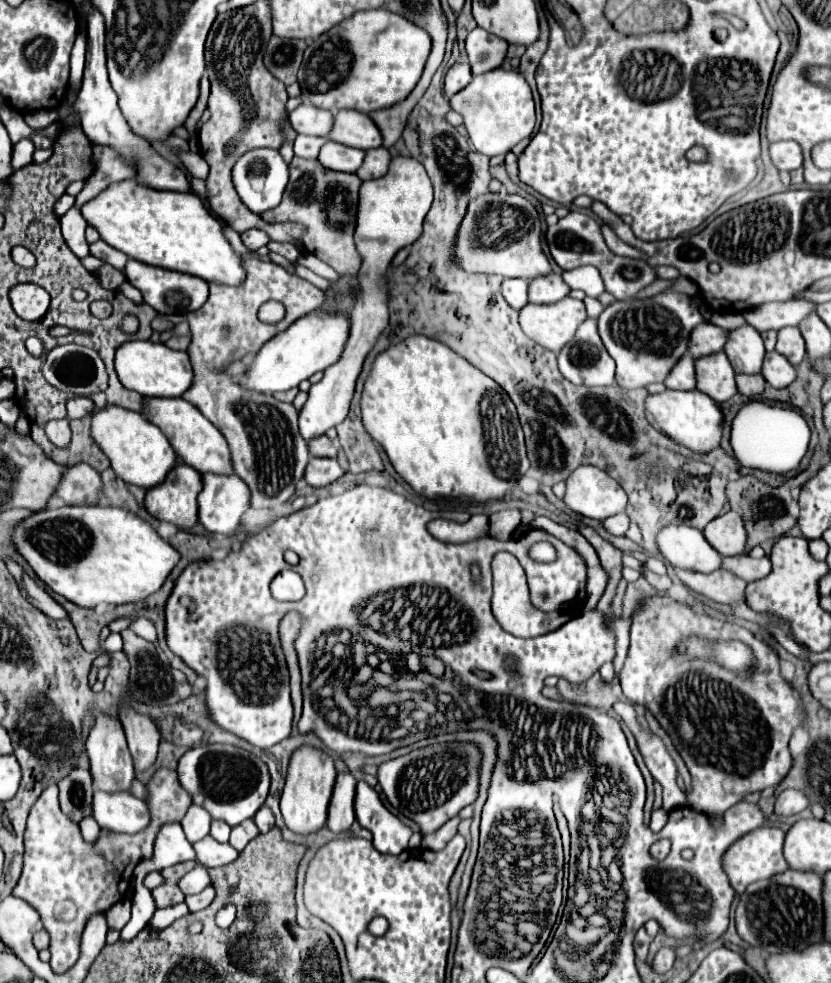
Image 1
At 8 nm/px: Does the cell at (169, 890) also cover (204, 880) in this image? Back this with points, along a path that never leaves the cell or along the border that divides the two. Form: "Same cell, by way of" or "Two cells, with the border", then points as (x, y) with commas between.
Two cells, with the border (185, 896), (182, 890), (180, 890), (179, 881), (186, 874), (188, 874), (190, 870), (193, 870), (195, 868), (195, 862)

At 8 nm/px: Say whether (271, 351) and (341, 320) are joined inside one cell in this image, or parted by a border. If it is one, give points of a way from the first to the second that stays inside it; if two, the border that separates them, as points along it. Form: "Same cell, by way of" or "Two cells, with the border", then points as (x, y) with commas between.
Same cell, by way of (306, 348)

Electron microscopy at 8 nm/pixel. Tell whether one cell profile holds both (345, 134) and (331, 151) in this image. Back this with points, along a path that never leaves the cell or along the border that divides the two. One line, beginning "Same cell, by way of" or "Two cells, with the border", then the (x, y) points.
Two cells, with the border (329, 139), (333, 140), (334, 142), (339, 142), (340, 144), (345, 144), (346, 146), (351, 146), (352, 148), (359, 148), (360, 150), (366, 151)

